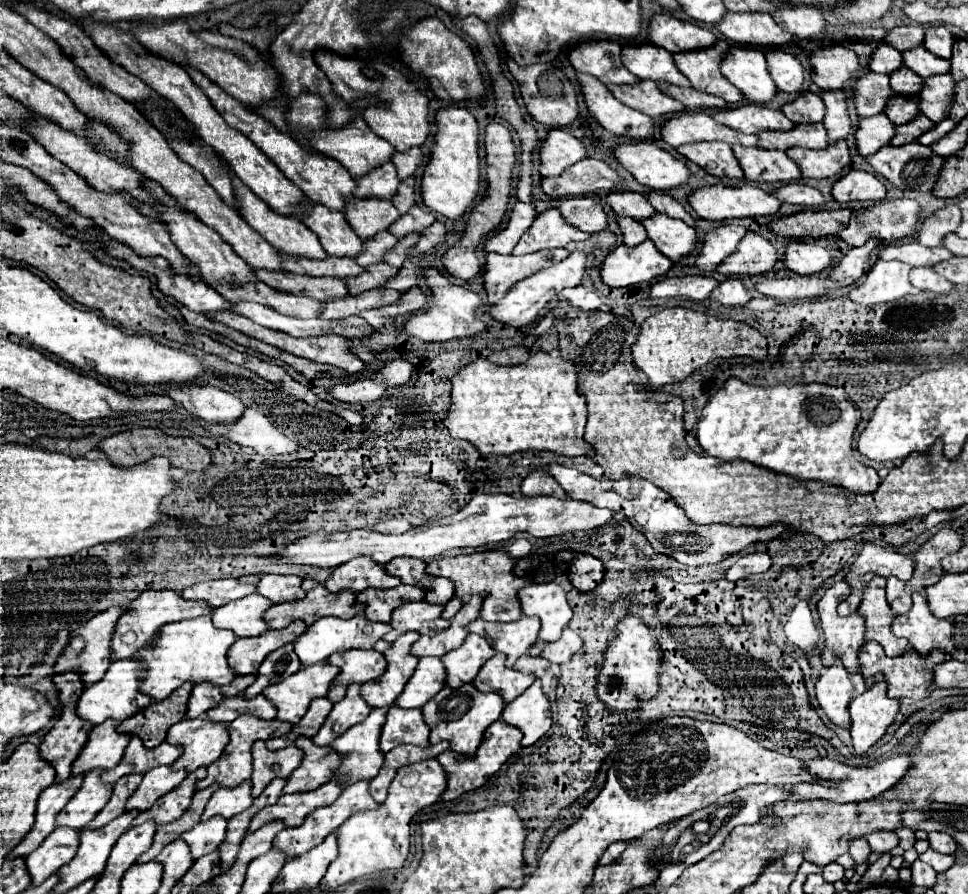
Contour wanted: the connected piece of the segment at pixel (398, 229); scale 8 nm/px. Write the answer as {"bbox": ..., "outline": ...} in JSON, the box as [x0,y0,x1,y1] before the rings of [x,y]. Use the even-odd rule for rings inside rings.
{"bbox":[391,206,435,238],"outline":[[[413,206],[405,216],[399,218],[399,222],[395,222],[395,226],[391,226],[391,234],[395,234],[397,238],[403,238],[409,232],[423,232],[433,222],[435,222],[435,216],[431,212],[425,212],[419,206]]]}

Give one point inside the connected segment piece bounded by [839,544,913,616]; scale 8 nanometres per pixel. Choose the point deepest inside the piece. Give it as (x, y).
(872, 560)

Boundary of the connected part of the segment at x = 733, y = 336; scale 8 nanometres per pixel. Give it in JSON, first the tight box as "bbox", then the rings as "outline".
{"bbox":[631,306,767,388],"outline":[[[677,306],[649,316],[641,324],[641,334],[631,346],[631,352],[635,366],[647,374],[649,384],[653,388],[661,388],[665,384],[677,384],[685,380],[693,370],[715,358],[749,356],[763,362],[767,358],[767,340],[759,330],[747,326],[745,322],[721,320],[707,312],[695,312],[691,308]]]}

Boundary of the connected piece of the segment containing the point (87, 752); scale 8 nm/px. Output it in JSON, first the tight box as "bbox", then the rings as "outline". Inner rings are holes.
{"bbox":[71,720,131,774],"outline":[[[105,720],[103,724],[95,726],[95,730],[91,730],[91,738],[87,740],[83,754],[79,754],[79,758],[75,760],[71,774],[85,774],[93,768],[113,768],[123,758],[129,738],[131,734],[117,732],[115,720]]]}

